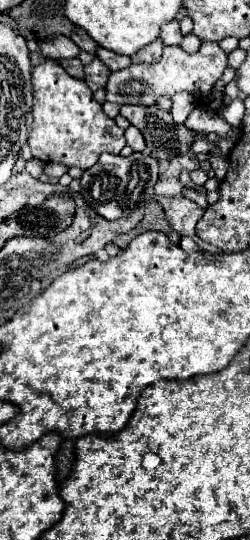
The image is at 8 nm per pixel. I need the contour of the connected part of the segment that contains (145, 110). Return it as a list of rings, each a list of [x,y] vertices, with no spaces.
[[[156,104],[154,106],[122,106],[120,114],[136,126],[152,156],[162,160],[170,160],[178,154],[190,152],[190,144],[194,140],[194,132],[190,132],[186,126],[176,126],[172,128],[172,114],[166,110],[160,110]]]

